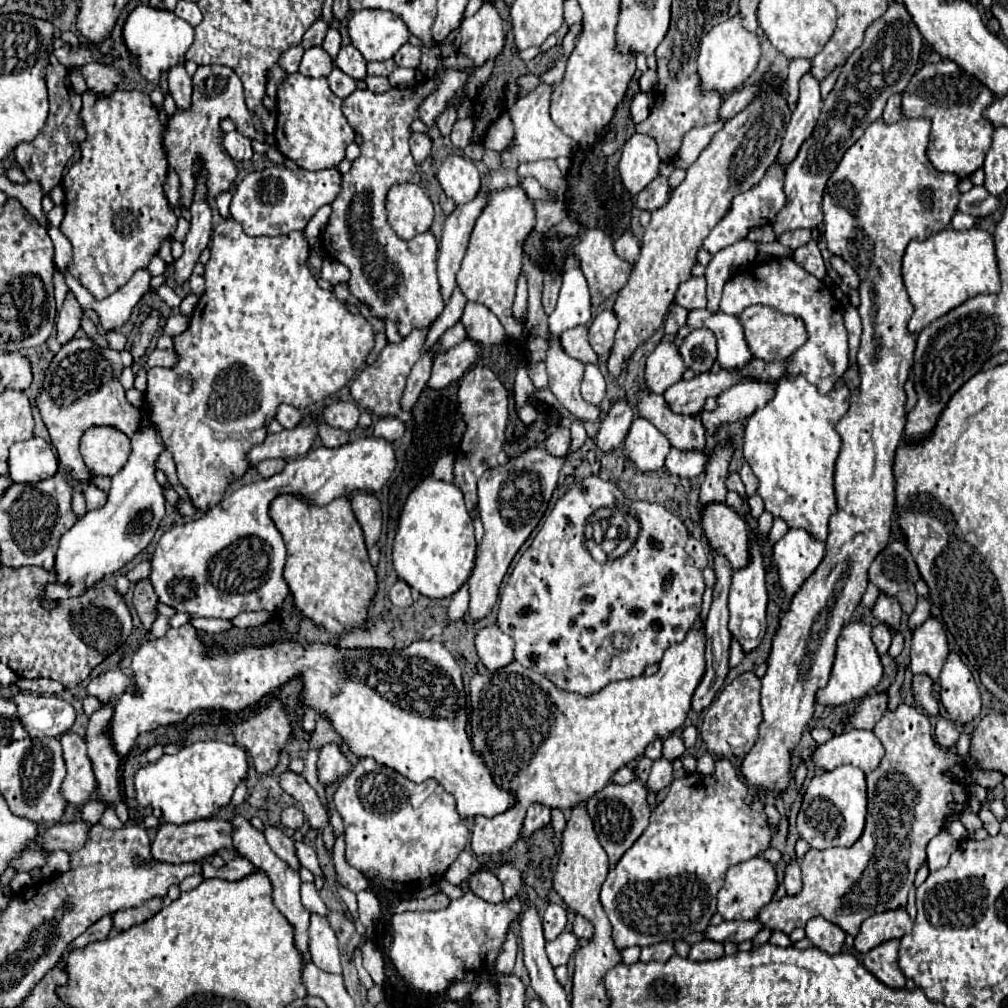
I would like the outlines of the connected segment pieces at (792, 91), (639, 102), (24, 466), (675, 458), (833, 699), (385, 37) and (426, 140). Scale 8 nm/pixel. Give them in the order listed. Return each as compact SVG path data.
M792 59L788 65L788 83L786 83L786 91L788 91L788 103L796 103L798 101L798 81L800 77L810 69L812 59Z
M644 92L636 94L630 106L631 118L634 124L639 124L646 120L650 114L652 99Z
M32 437L10 447L10 477L14 483L38 483L58 471L54 447L40 437Z
M672 449L666 457L666 469L672 475L682 479L694 479L704 471L706 453L686 453L680 449Z
M850 623L842 629L842 633L838 637L838 649L836 649L836 659L834 659L834 667L830 673L830 681L824 689L820 689L816 693L816 701L820 705L826 705L826 707L846 705L850 701L862 699L868 691L872 691L880 683L882 665L880 665L876 647L870 639L870 631L872 631L872 627L866 623Z
M362 9L348 21L352 45L366 61L386 61L408 43L410 31L406 23L384 9Z
M412 133L410 151L412 151L416 163L422 163L430 155L430 149L432 149L432 141L426 133Z

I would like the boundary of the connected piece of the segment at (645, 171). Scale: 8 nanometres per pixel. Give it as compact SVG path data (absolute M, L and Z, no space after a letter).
M634 133L622 147L620 177L632 195L640 193L654 177L658 177L658 147L650 135Z

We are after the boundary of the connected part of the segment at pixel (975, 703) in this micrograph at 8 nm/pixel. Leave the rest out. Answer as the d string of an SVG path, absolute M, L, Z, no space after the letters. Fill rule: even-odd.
M956 653L948 655L940 675L940 685L940 701L956 725L968 725L976 715L980 715L978 685Z

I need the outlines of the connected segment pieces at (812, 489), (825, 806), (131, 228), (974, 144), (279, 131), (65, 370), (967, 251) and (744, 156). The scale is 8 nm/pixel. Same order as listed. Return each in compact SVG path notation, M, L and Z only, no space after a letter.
M798 375L792 381L780 379L774 399L748 419L744 431L744 459L760 479L758 495L764 499L766 511L770 511L774 519L784 519L790 529L810 531L818 541L826 541L828 519L838 511L834 497L834 463L840 451L840 435L836 433L836 423L848 411L848 395L848 387L820 395L804 375Z
M842 765L834 771L816 775L810 781L796 817L796 829L812 849L828 849L836 845L850 847L860 839L864 831L864 819L866 819L866 777L858 767Z
M114 89L112 95L84 91L80 119L88 137L78 143L80 159L62 179L64 221L60 231L72 243L72 277L78 279L80 285L100 301L112 295L116 289L124 287L136 269L148 265L148 261L158 253L164 237L174 235L178 219L170 211L162 189L168 175L168 161L162 147L162 125L158 119L158 109L152 105L150 97L136 89Z
M954 61L926 63L914 73L908 87L902 93L902 115L904 117L926 117L932 121L928 159L936 171L958 175L958 179L970 177L982 167L984 157L990 149L990 135L994 131L992 123L984 119L986 107L992 103L994 95L976 77L962 71Z
M286 73L286 79L278 85L278 93L276 93L276 111L278 111L278 119L276 119L276 145L280 149L280 153L286 159L292 159L298 167L308 169L308 171L320 171L320 169L330 169L336 167L346 153L346 147L354 141L354 129L348 125L342 109L342 99L338 99L330 87L326 77L314 79L314 77L306 77L302 73Z
M74 337L62 345L54 355L50 367L46 369L46 379L42 393L36 399L42 421L50 433L52 445L58 449L60 463L66 473L78 481L94 481L100 489L108 493L110 477L94 477L80 455L80 437L88 427L112 425L126 435L134 435L140 427L140 409L132 407L124 397L124 387L120 385L120 373L126 365L132 365L130 351L114 351L100 347L88 337Z
M944 229L926 241L912 241L906 247L902 259L902 277L908 291L910 303L914 305L914 315L908 323L908 331L918 335L926 323L940 319L954 307L980 293L998 293L1000 275L994 255L994 241L982 229Z
M778 73L764 75L764 93L754 97L744 111L724 123L724 127L712 137L710 145L686 171L686 179L670 193L668 203L652 213L652 221L646 227L640 245L640 257L626 287L622 287L614 303L614 311L620 321L616 341L608 357L608 371L614 377L620 375L622 365L632 357L632 353L662 325L678 285L692 277L696 253L710 233L710 227L726 215L734 195L748 191L762 179L770 167L768 157L776 157L780 137L790 123L790 109L786 97L780 93L782 83L784 77Z

